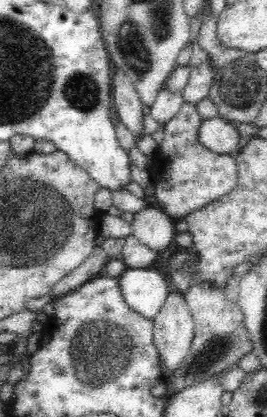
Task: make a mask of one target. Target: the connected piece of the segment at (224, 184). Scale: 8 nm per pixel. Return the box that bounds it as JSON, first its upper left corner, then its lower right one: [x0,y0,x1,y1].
[149,103,238,218]

